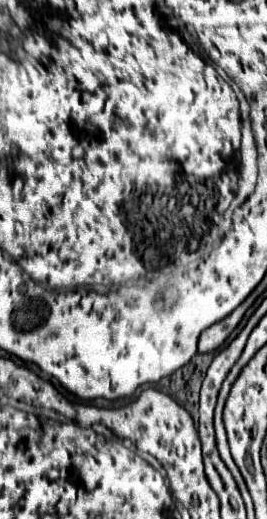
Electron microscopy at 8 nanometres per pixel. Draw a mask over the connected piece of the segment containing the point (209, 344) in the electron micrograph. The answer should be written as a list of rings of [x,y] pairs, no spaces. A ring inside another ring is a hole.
[[[248,302],[242,304],[238,310],[234,310],[234,314],[226,316],[222,322],[216,322],[214,326],[206,328],[198,342],[198,352],[212,352],[212,350],[220,348],[226,342],[226,338],[234,332],[234,328],[240,324],[246,310],[248,310]]]

